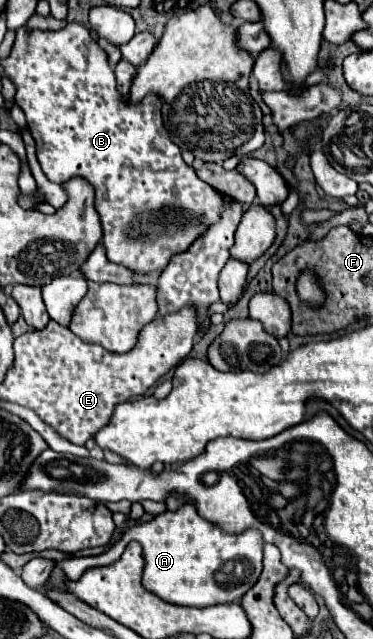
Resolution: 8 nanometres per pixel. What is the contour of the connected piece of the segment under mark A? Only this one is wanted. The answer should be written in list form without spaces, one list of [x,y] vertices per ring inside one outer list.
[[[184,504],[176,512],[162,512],[148,522],[132,526],[119,542],[107,552],[90,557],[71,558],[56,562],[69,580],[78,580],[90,567],[115,562],[115,553],[124,551],[128,542],[136,540],[142,546],[142,584],[148,592],[156,594],[164,602],[176,606],[206,608],[216,604],[238,602],[248,592],[262,572],[262,534],[258,530],[246,530],[242,534],[222,534],[216,526],[206,522],[196,506]]]

